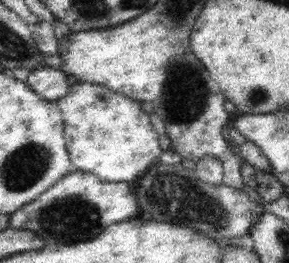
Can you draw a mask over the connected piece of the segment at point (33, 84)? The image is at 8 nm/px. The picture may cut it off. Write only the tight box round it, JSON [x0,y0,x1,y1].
[27,67,71,101]

